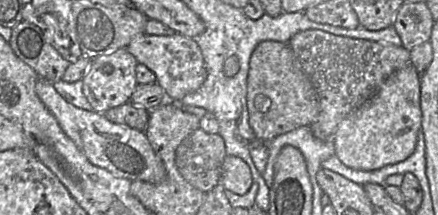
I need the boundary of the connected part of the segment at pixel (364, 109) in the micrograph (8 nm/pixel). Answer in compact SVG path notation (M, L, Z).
M408 65L393 73L375 96L339 124L333 138L335 154L347 167L364 171L404 161L416 148L421 122L420 74Z

